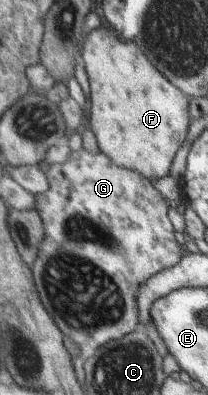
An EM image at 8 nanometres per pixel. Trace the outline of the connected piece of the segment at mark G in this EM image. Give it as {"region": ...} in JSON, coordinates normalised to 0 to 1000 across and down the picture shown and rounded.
{"region":[[[385,372],[341,380],[308,413],[240,415],[216,446],[231,478],[163,494],[163,529],[202,562],[202,605],[144,668],[159,711],[260,825],[298,828],[298,848],[365,881],[404,884],[404,904],[423,904],[462,878],[688,835],[663,800],[673,729],[740,694],[846,671],[904,638],[880,633],[885,613],[865,590],[837,585],[837,565],[817,565],[817,509],[663,433],[625,433],[490,387],[442,392]]]}

